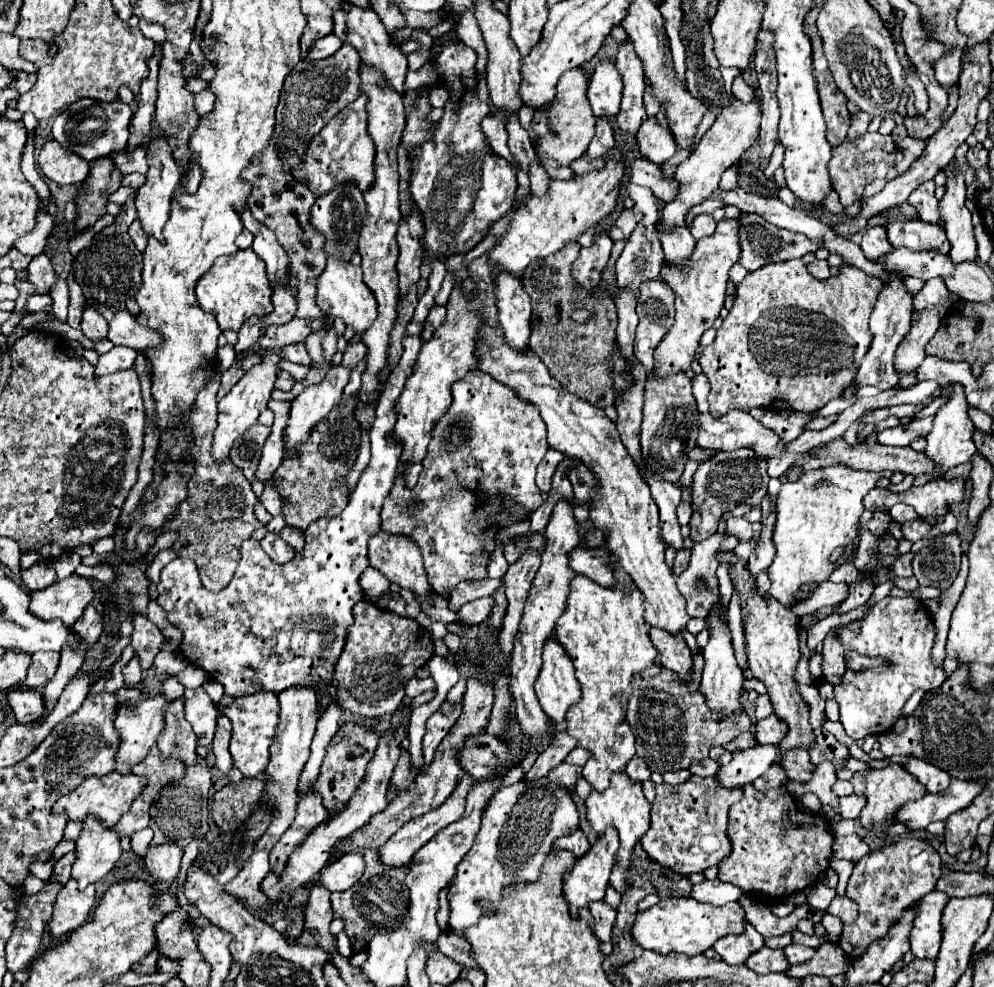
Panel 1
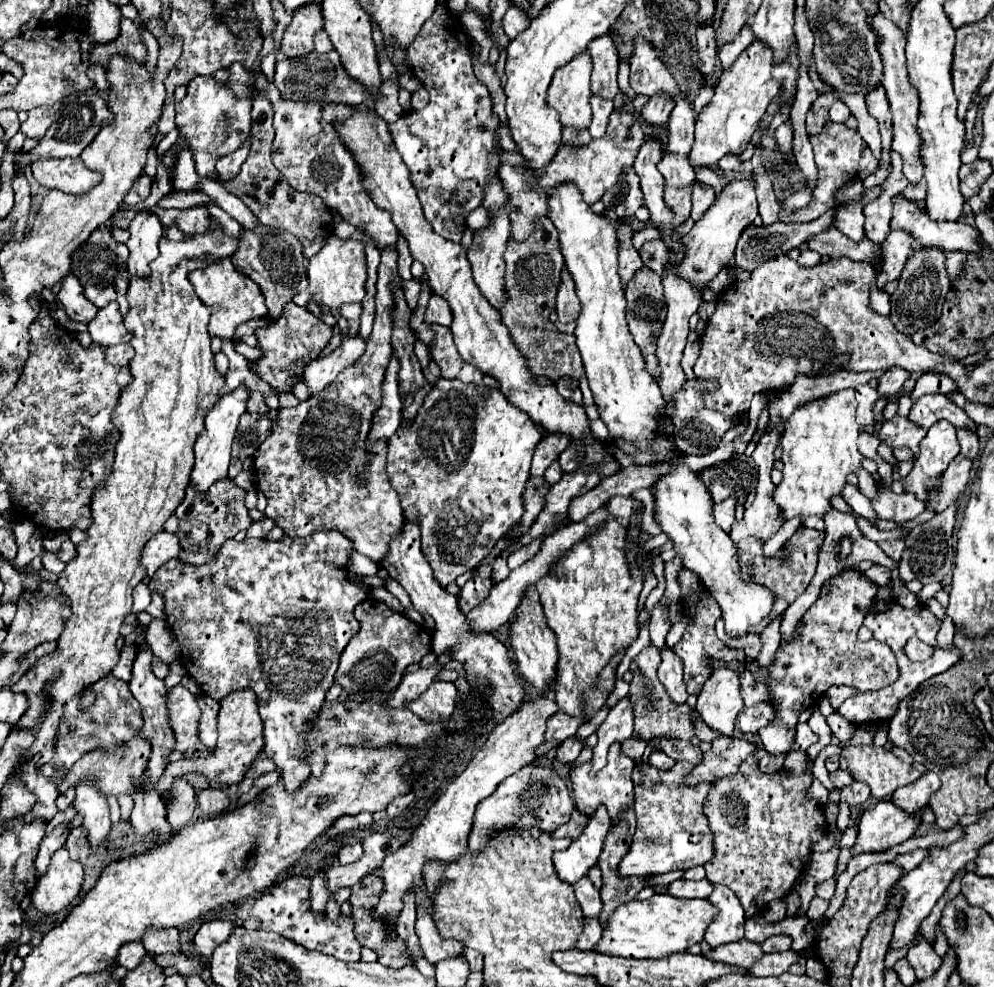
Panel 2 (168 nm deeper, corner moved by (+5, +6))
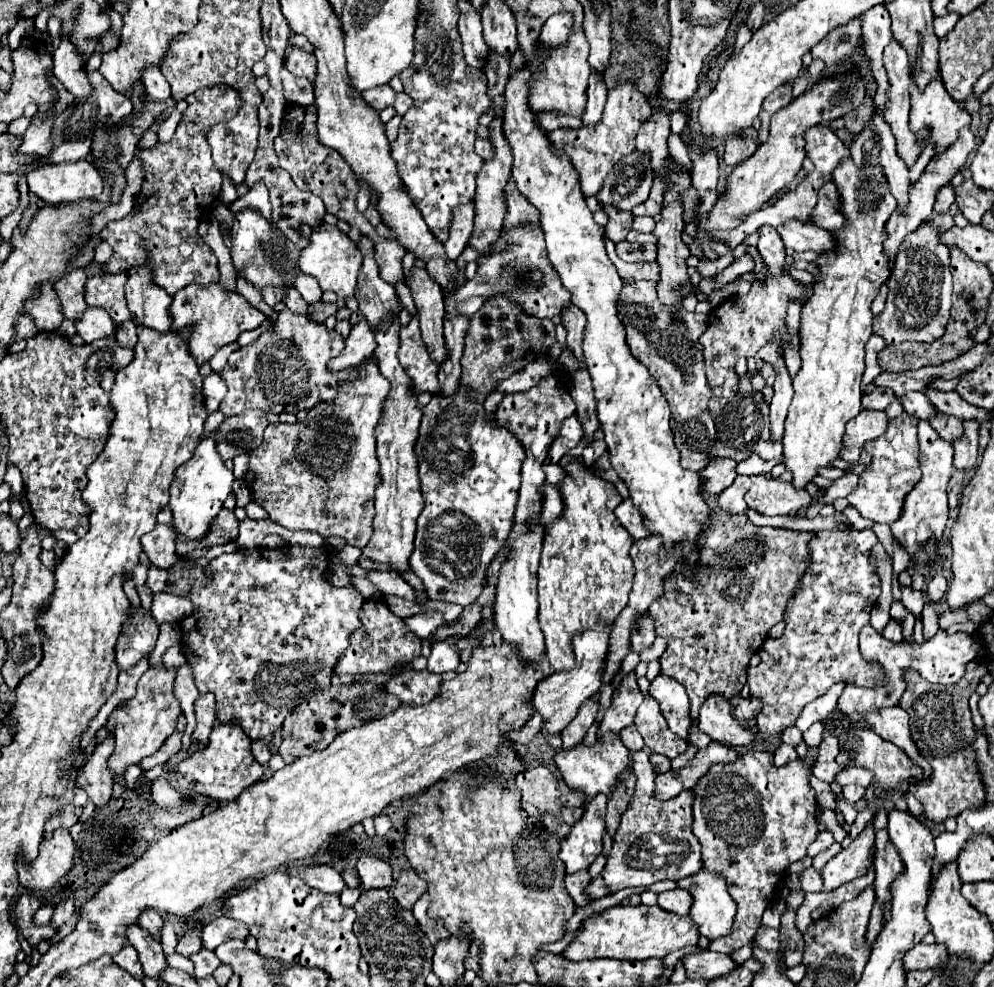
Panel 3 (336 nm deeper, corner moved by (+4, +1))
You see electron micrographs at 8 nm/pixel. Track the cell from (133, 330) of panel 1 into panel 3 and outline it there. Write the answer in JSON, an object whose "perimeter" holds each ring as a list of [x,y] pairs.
{"perimeter":[[[86,308],[82,318],[76,322],[76,334],[88,344],[98,338],[112,336],[114,328],[116,324],[112,322],[110,314],[102,308]]]}

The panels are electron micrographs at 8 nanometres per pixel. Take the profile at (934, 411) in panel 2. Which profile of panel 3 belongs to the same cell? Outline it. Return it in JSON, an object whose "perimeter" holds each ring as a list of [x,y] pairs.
{"perimeter":[[[906,392],[904,396],[900,396],[900,404],[904,412],[916,416],[918,420],[930,420],[936,416],[936,408],[922,392]]]}

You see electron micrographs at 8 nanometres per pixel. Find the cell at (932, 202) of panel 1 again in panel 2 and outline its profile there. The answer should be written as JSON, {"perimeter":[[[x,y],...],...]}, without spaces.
{"perimeter":[[[879,11],[877,15],[873,15],[873,31],[879,37],[879,51],[885,63],[885,75],[883,75],[883,87],[887,91],[887,99],[891,105],[891,115],[893,115],[893,151],[899,151],[903,157],[903,173],[911,183],[919,183],[923,179],[923,165],[921,165],[921,141],[917,141],[917,109],[919,109],[919,101],[917,101],[917,89],[913,89],[913,85],[909,85],[909,71],[905,65],[905,35],[901,33],[901,29],[897,25],[893,25],[893,21],[889,21],[887,17],[883,17],[883,13]]]}

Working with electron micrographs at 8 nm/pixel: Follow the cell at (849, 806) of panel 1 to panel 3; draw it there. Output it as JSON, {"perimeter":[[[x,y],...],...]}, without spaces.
{"perimeter":[[[848,784],[848,786],[844,786],[842,788],[842,798],[846,800],[846,802],[850,802],[850,804],[860,804],[860,800],[864,798],[864,788],[860,788],[860,786],[856,786],[856,784]]]}

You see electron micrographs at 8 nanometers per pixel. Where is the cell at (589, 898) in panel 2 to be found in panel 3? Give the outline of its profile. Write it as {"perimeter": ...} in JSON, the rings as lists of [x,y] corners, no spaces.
{"perimeter":[[[582,870],[582,872],[578,872],[578,874],[566,874],[564,876],[564,886],[566,886],[566,890],[568,890],[568,894],[572,896],[572,900],[574,900],[574,904],[576,906],[586,906],[586,904],[590,904],[588,900],[586,900],[586,896],[584,896],[584,888],[590,884],[590,874],[588,874],[588,870]]]}

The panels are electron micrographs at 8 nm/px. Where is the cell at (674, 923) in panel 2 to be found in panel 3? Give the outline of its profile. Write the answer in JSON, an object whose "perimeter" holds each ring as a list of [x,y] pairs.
{"perimeter":[[[614,906],[608,908],[580,926],[574,940],[562,952],[562,958],[572,962],[592,960],[592,958],[620,958],[620,960],[646,960],[664,958],[666,954],[680,950],[684,946],[696,946],[698,926],[694,920],[678,914],[668,914],[658,906]]]}

